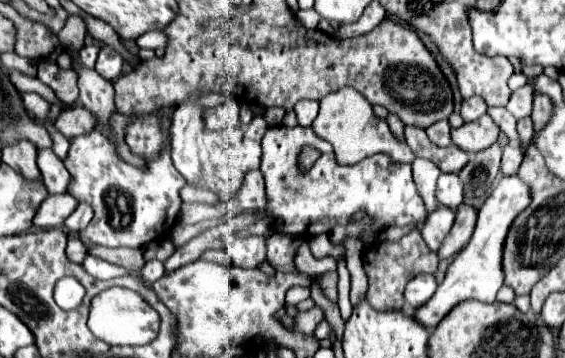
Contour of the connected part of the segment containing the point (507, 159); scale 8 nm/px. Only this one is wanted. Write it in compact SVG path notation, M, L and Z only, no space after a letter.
M506 144L506 146L504 146L504 154L502 154L500 172L502 172L504 176L514 176L514 174L518 174L518 168L520 168L522 158L524 158L524 154L520 152L520 148Z

